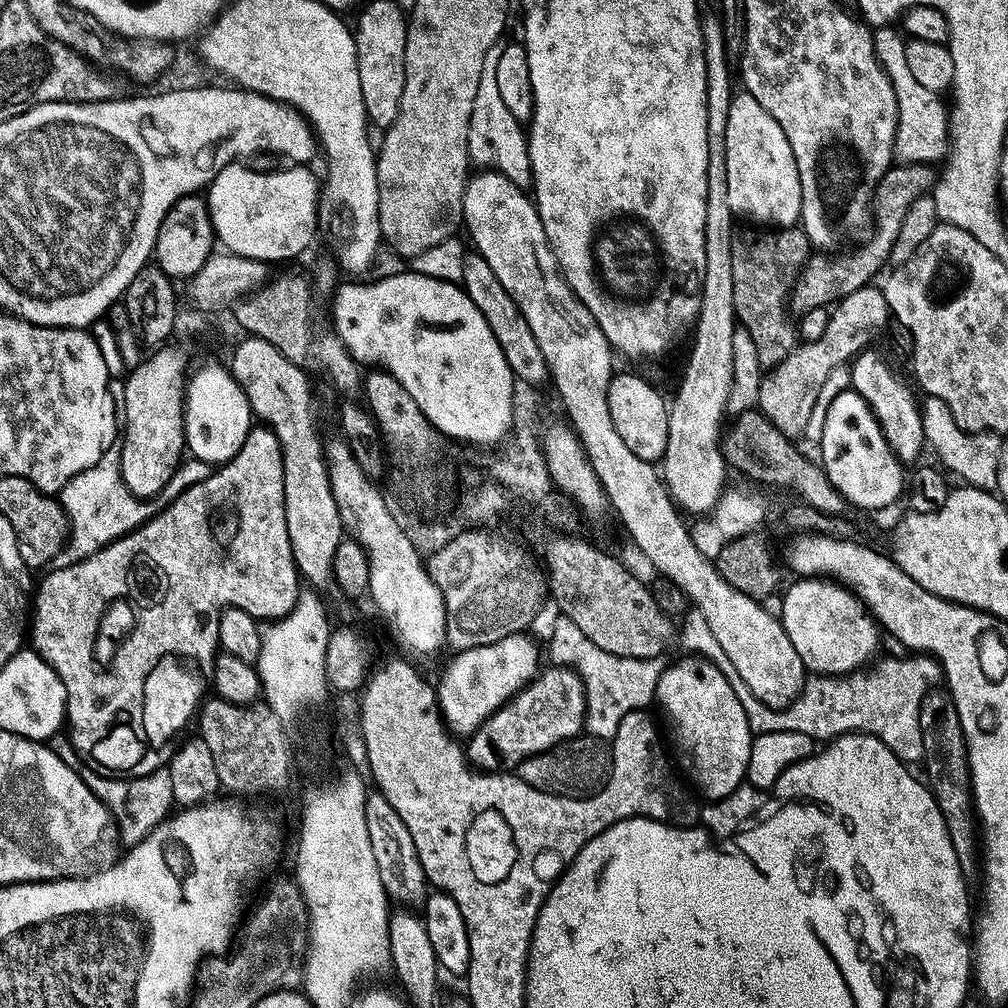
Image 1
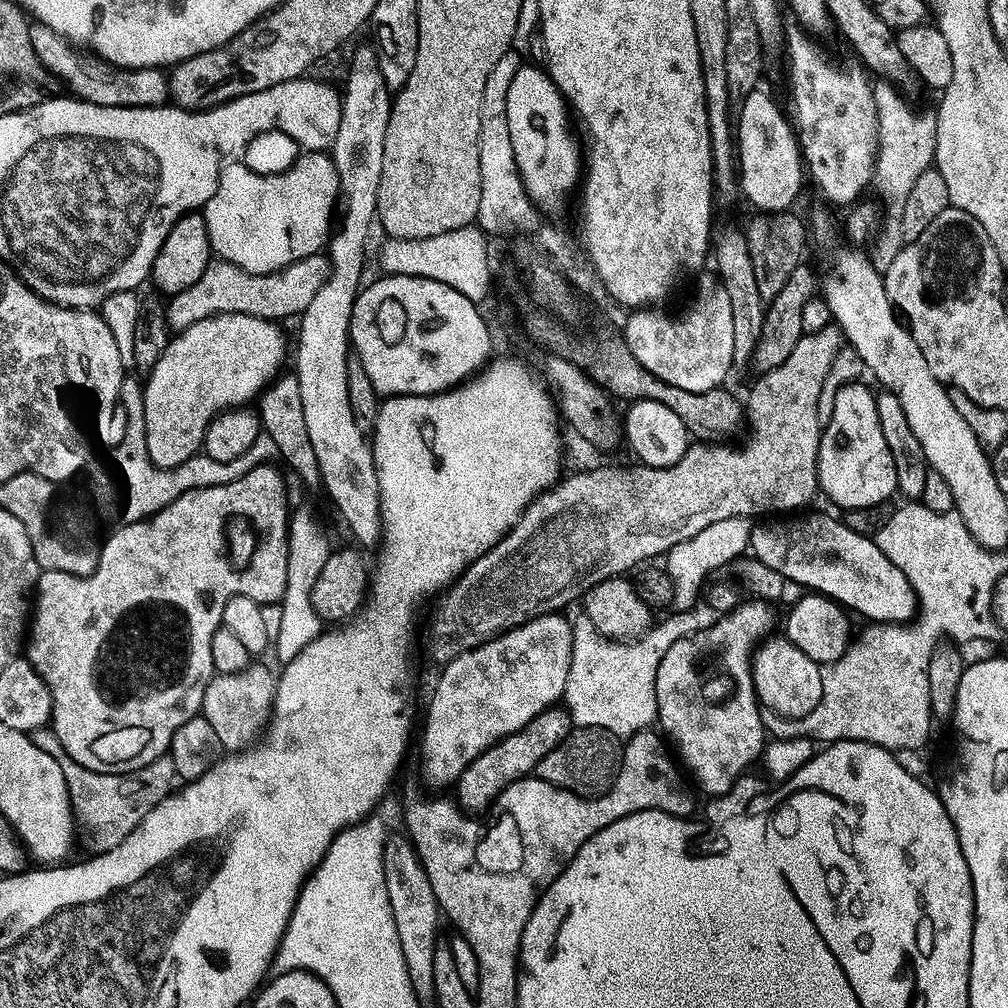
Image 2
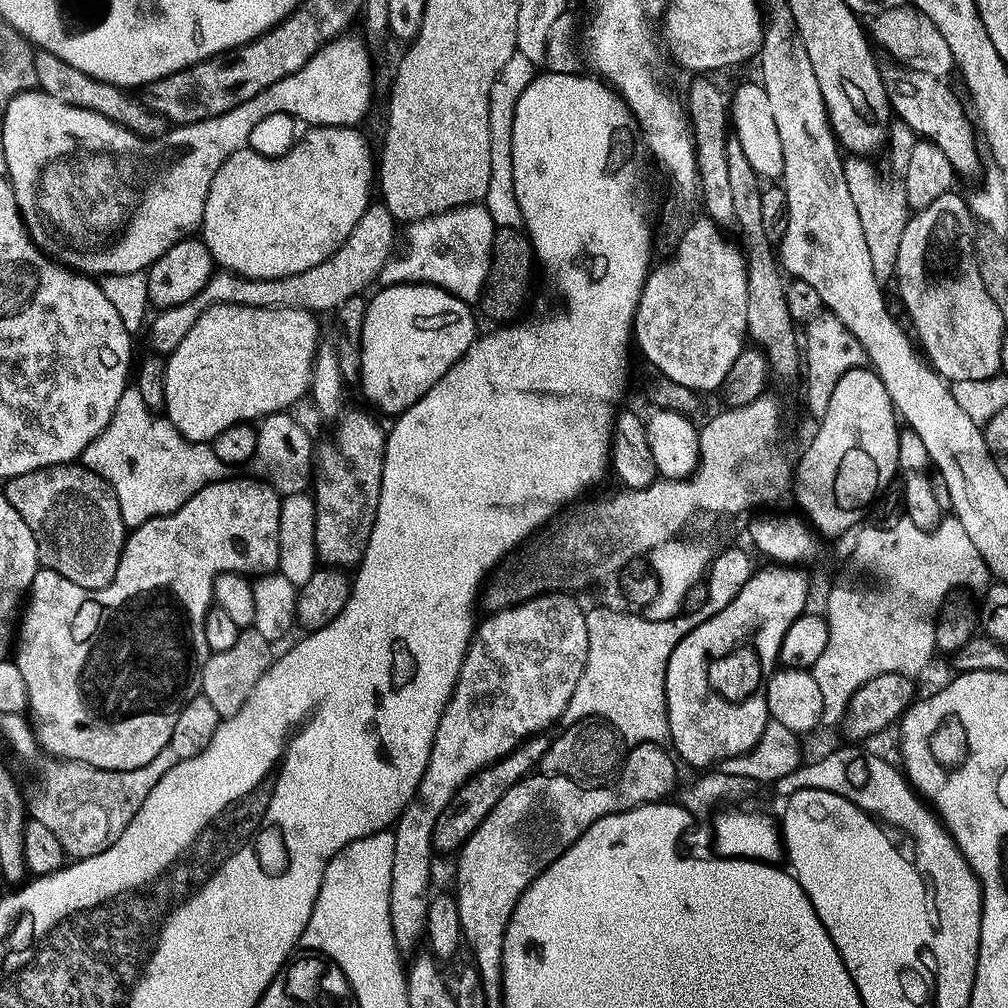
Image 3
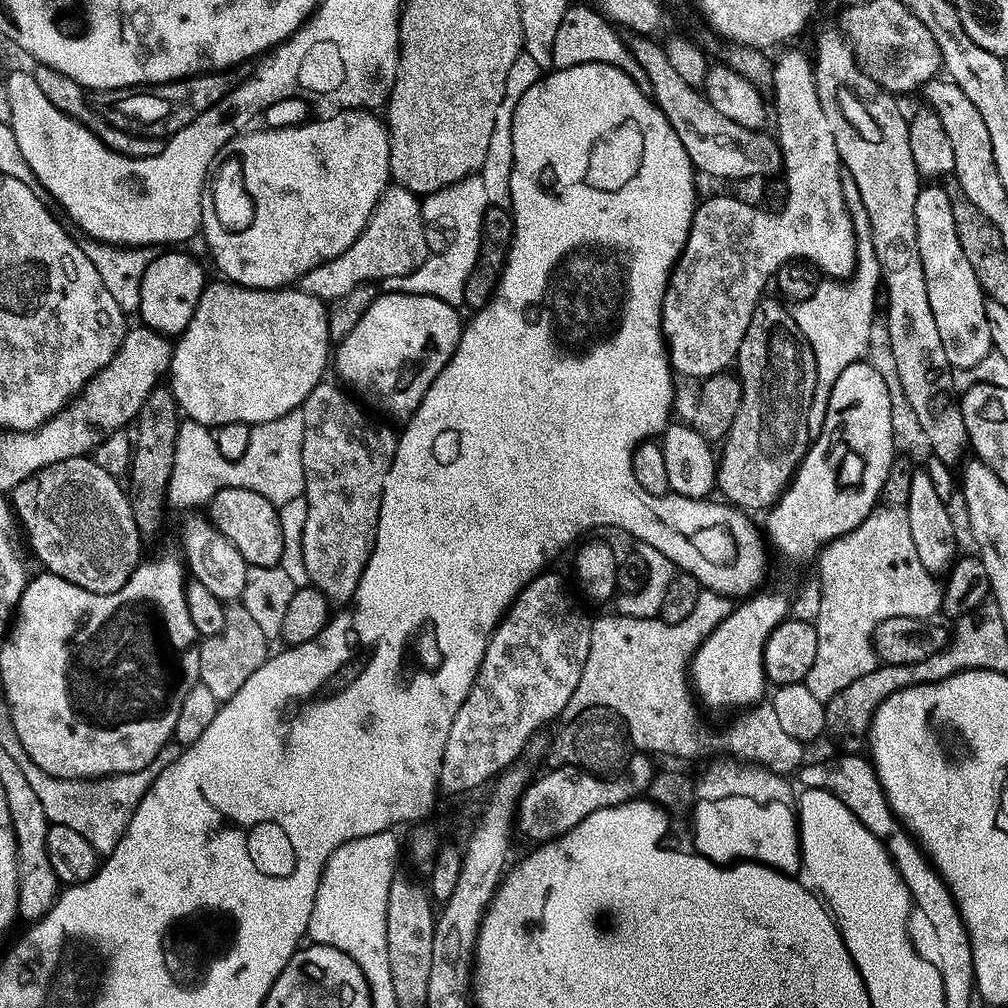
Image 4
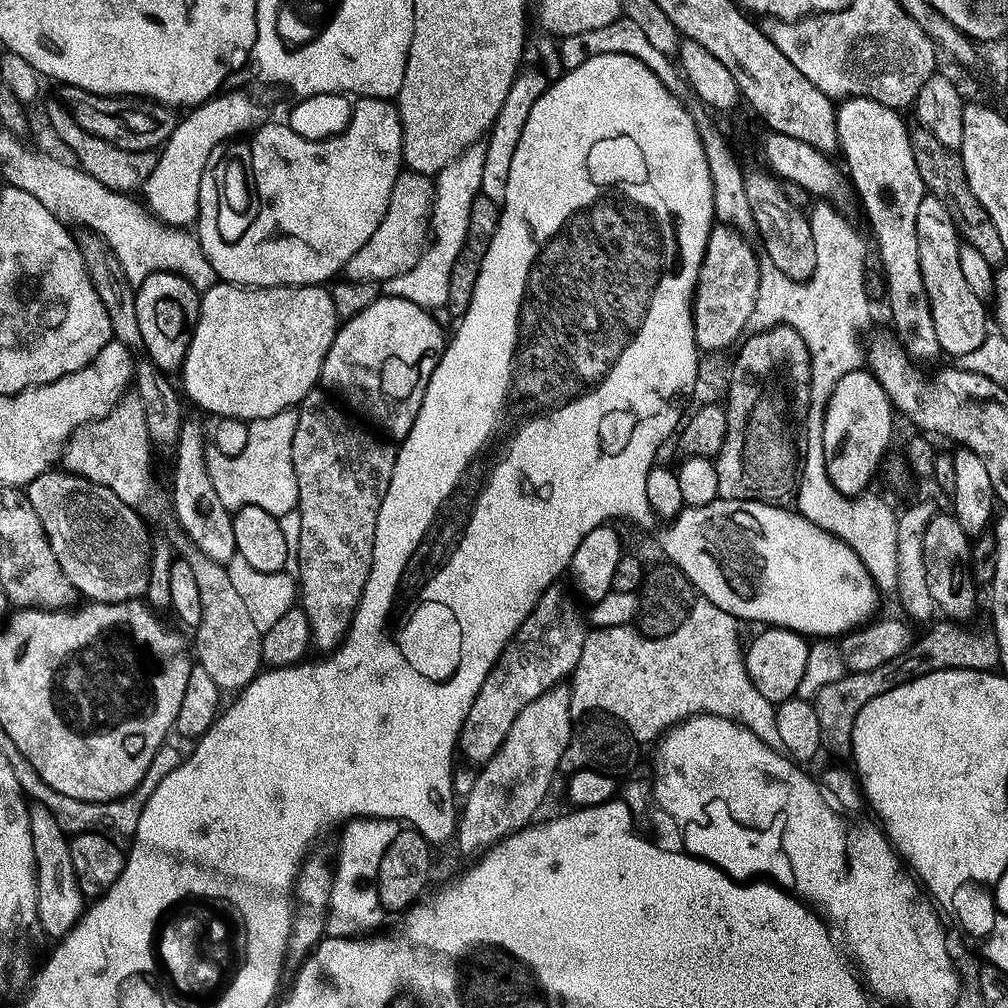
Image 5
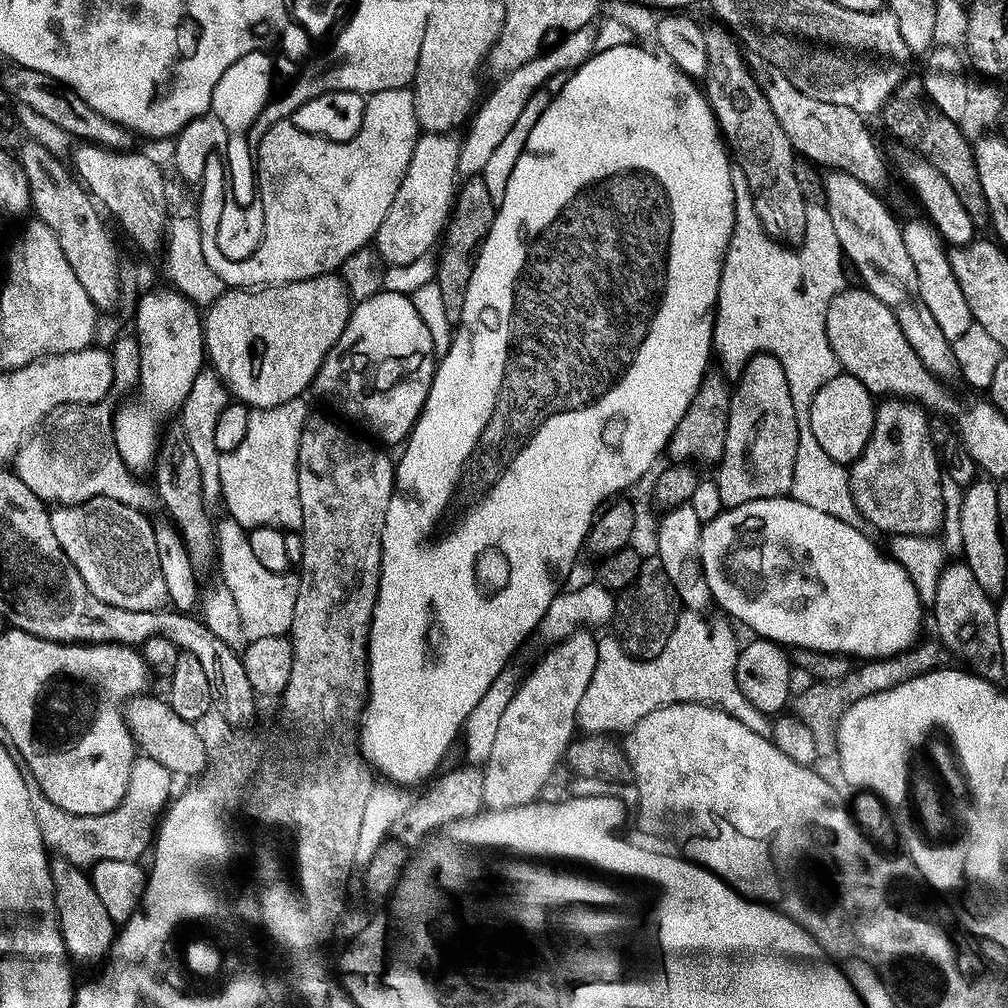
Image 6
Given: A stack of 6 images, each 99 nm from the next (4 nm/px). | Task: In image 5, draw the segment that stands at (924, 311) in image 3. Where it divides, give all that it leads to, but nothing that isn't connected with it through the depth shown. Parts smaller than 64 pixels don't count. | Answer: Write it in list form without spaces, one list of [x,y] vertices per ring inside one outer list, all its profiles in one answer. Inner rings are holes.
[[[926,194],[918,206],[917,222],[920,274],[934,320],[934,334],[940,343],[939,351],[949,352],[952,358],[967,356],[982,346],[986,335],[984,327],[990,324],[990,316],[984,313],[980,296],[972,289],[964,273],[964,264],[960,261],[962,241],[956,230],[956,221],[951,210],[938,197]]]

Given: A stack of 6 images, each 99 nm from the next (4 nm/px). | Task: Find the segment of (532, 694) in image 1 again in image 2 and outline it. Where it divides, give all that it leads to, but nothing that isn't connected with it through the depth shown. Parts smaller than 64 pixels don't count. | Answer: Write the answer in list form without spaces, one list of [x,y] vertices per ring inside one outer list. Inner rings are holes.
[[[553,706],[538,714],[529,724],[522,726],[522,730],[502,738],[494,746],[478,754],[478,758],[474,758],[474,762],[470,762],[466,770],[462,770],[454,785],[456,803],[468,814],[480,814],[491,808],[502,790],[506,790],[506,786],[535,773],[538,762],[542,762],[542,758],[546,758],[546,754],[550,754],[554,746],[565,740],[573,727],[568,709],[563,706]]]

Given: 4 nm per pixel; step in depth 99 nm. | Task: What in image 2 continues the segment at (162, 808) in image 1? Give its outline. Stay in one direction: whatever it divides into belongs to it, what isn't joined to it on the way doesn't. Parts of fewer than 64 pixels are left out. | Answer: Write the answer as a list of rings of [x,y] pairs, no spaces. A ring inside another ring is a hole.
[[[51,727],[36,729],[31,733],[31,738],[38,750],[46,750],[46,754],[50,754],[50,758],[54,758],[58,766],[62,766],[62,778],[66,778],[72,814],[83,835],[84,832],[88,835],[88,844],[96,854],[117,848],[132,833],[134,826],[138,826],[138,822],[142,822],[146,814],[150,814],[150,810],[158,806],[158,802],[169,796],[174,788],[172,783],[177,783],[178,780],[174,762],[168,754],[158,757],[155,764],[142,766],[137,772],[106,774],[74,762],[74,758],[66,754],[62,742],[58,742]]]

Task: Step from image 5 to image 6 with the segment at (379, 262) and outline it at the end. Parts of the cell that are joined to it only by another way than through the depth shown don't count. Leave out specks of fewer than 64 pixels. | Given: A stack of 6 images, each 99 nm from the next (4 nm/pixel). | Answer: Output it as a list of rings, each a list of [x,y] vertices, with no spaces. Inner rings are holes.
[[[424,132],[417,139],[410,166],[402,174],[402,186],[398,186],[398,194],[394,194],[394,202],[390,202],[390,210],[386,210],[374,237],[374,251],[385,265],[401,268],[437,247],[456,198],[460,142],[459,135],[446,132]]]

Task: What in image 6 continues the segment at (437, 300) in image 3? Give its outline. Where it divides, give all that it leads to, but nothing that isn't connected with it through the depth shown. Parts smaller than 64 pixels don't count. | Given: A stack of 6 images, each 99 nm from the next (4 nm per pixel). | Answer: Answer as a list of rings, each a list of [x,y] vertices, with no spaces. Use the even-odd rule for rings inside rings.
[[[381,290],[359,301],[314,381],[314,392],[342,415],[373,432],[368,434],[380,442],[388,436],[407,441],[436,372],[438,360],[435,355],[432,357],[432,332],[412,300],[415,299],[403,292]]]

